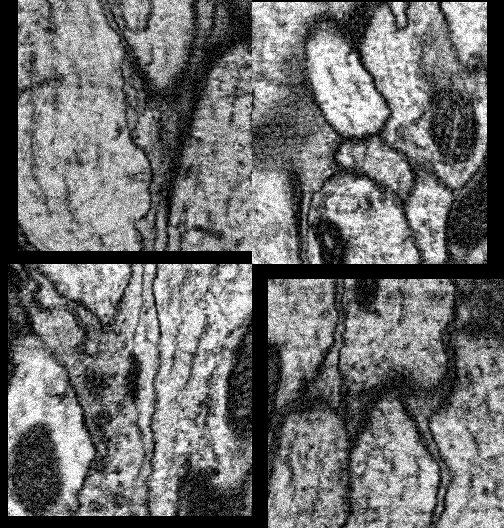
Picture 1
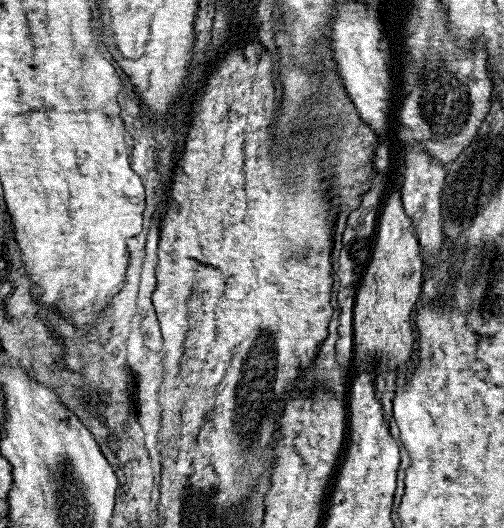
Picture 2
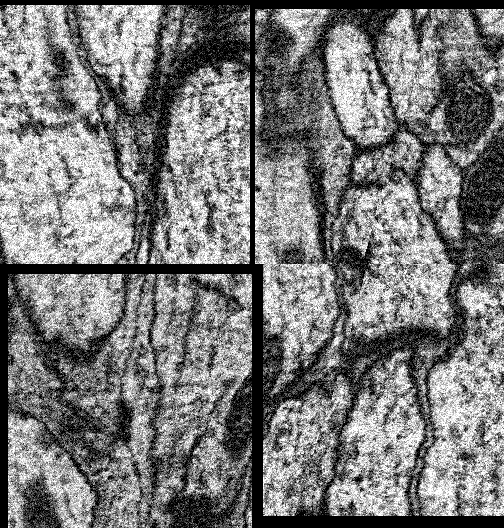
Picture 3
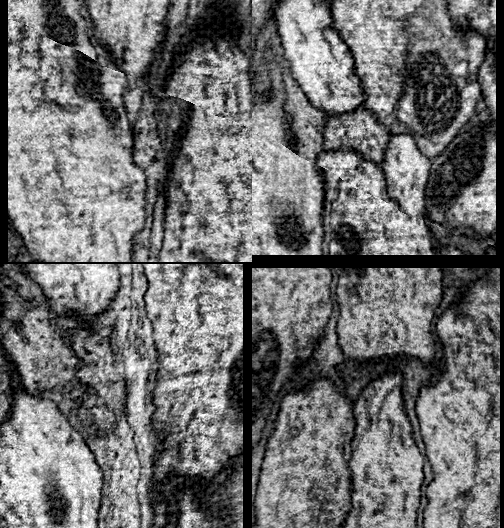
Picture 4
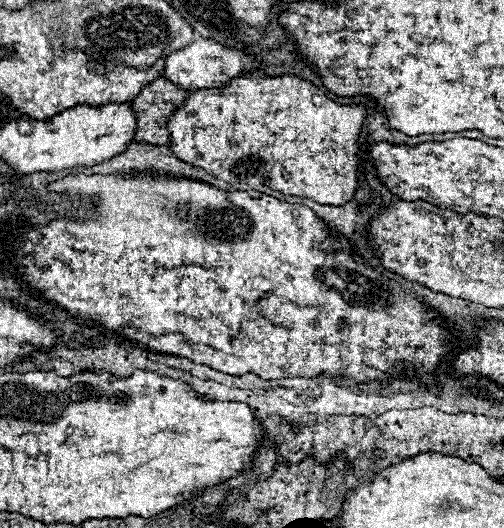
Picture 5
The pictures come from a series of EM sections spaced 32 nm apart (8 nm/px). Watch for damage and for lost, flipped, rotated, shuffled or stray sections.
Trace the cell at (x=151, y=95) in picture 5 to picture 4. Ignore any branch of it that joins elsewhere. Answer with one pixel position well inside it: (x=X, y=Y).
(x=359, y=130)

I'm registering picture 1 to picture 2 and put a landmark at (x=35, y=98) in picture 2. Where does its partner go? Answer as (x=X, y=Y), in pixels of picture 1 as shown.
(x=47, y=68)

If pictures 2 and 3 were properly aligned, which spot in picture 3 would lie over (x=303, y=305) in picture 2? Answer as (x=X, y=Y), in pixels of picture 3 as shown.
(x=309, y=307)

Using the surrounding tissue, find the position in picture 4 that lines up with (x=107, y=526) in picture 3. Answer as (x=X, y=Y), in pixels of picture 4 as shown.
(x=111, y=506)

